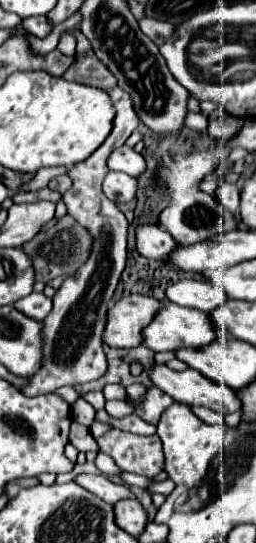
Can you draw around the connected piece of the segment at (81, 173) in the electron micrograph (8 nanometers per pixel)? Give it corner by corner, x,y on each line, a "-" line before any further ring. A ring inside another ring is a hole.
121,87
111,89
111,101
117,111
115,121
113,121
113,131
103,141
103,145
97,151
93,151
91,157
77,163
69,171
69,177
73,179
73,187
63,195
67,213
71,217
75,217
81,225
85,225
95,239
93,257
89,257
89,261
85,265
81,265
81,269
77,269
77,273
73,277
67,277
63,281
61,289
53,297
53,311
45,317
43,331
41,331
41,339
43,339
41,367
37,373
27,377
27,385
21,389
21,393
25,393
27,397
53,393
55,389
65,387
65,385
79,385
79,383
95,381
107,369
107,361
105,361
105,353
103,353
103,345
101,345
101,333
105,327
107,305
109,305
113,291
119,283
119,277
125,269
129,223
127,223
125,215
117,209
117,205
113,205
113,201
109,201
103,195
101,183
109,171
107,157
111,155
111,151
121,147
125,143
125,139
133,133
133,129
137,129
137,125
139,125
137,113
133,111
133,105
131,105
131,97
127,93
123,93

